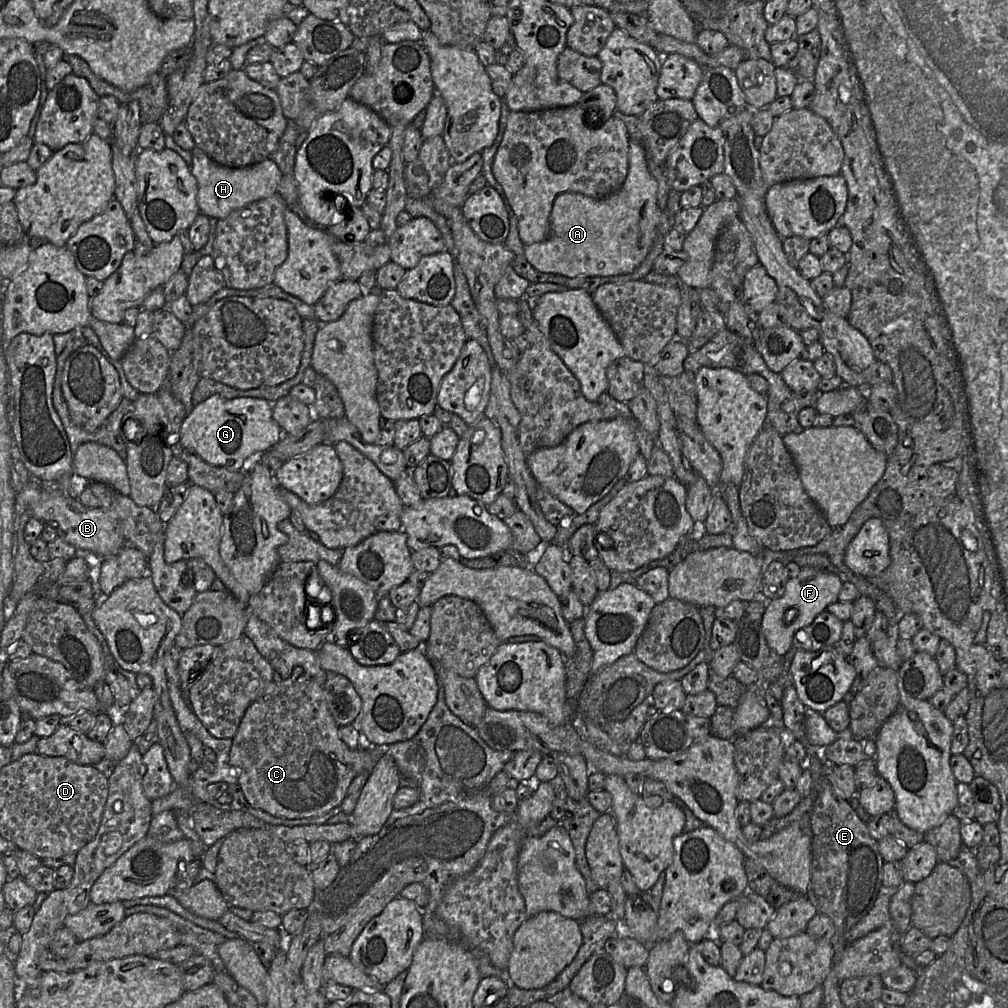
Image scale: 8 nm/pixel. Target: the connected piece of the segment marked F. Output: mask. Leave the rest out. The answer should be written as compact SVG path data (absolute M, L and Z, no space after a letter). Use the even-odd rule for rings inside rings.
M803 567L797 576L789 578L783 595L766 602L762 616L762 631L769 647L784 656L792 647L795 634L810 625L830 604L838 601L841 585L839 575L813 567Z

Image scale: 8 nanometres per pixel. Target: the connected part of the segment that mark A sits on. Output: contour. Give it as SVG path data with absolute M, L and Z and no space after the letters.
M631 138L628 144L628 173L619 190L602 198L577 192L564 192L555 198L550 214L549 234L540 242L524 245L525 256L535 269L566 277L614 276L633 272L644 260L658 235L663 211L657 206L658 184L649 172L644 147Z

